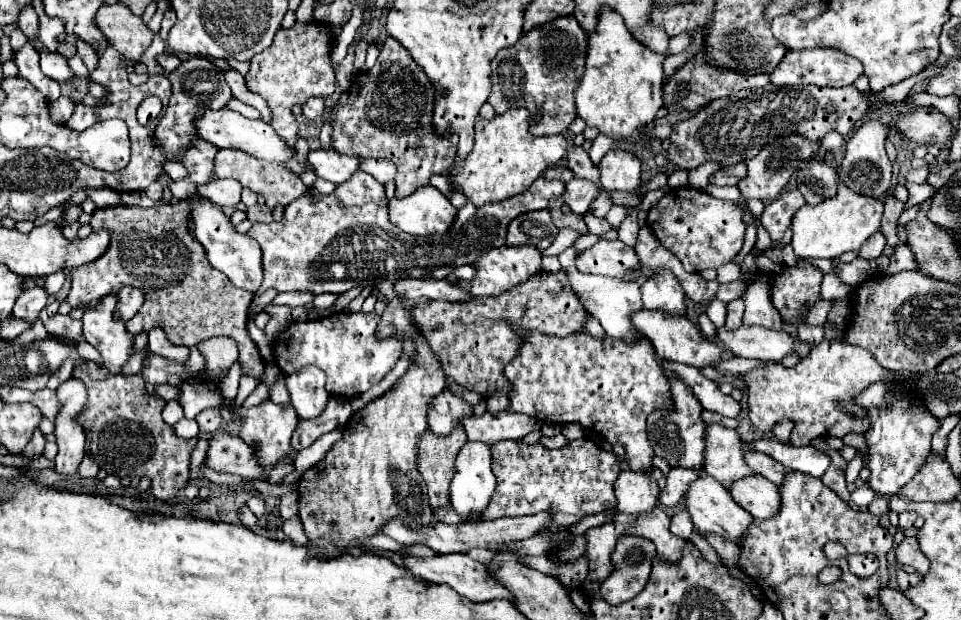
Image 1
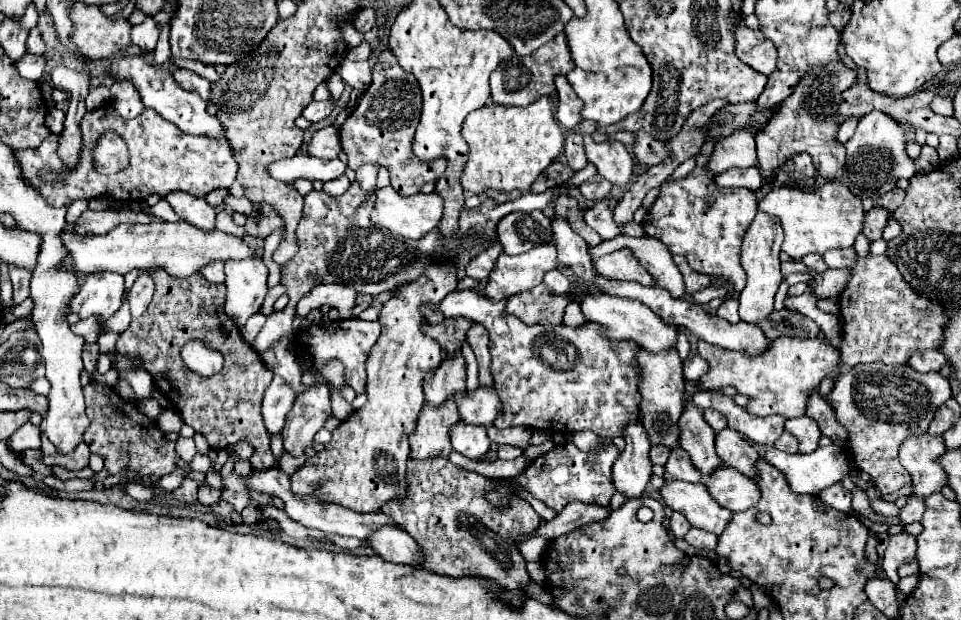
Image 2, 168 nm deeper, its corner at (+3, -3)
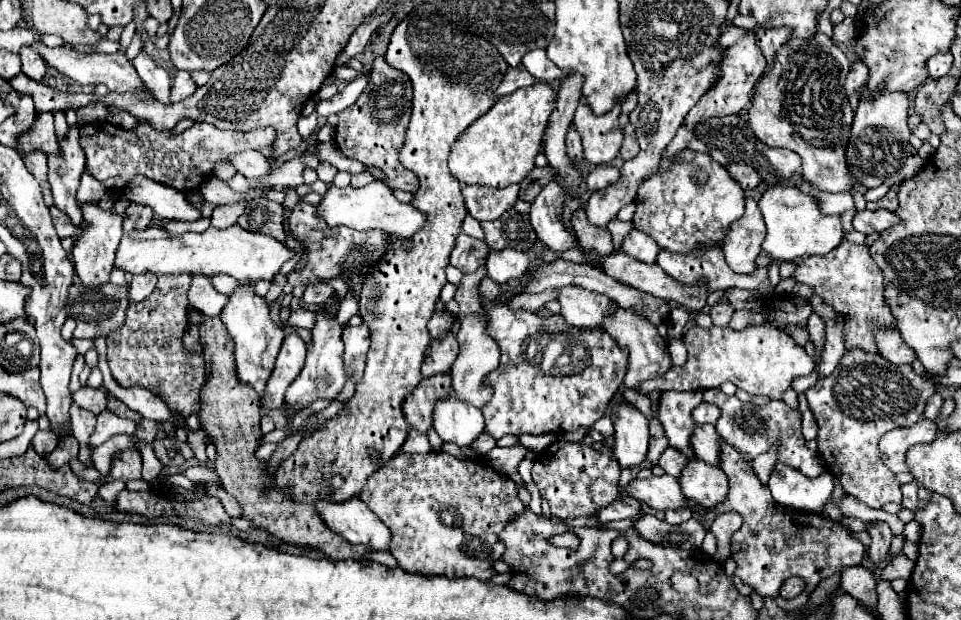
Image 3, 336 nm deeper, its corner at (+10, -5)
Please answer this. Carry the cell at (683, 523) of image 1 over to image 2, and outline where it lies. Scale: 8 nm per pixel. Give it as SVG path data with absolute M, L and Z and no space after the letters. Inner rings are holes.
M672 513L672 517L670 517L670 529L672 529L676 539L684 539L684 535L690 529L690 523L686 521L686 517L682 513Z

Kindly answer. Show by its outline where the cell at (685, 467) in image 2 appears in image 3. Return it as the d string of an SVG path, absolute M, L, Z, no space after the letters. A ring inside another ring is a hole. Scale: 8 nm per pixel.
M667 447L667 449L661 453L657 465L659 465L667 475L679 477L679 475L681 475L681 469L683 469L683 465L685 465L685 459L687 459L685 453L677 451L675 447Z

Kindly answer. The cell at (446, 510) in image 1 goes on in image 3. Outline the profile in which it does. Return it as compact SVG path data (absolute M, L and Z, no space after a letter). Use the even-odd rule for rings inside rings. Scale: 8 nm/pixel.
M431 451L427 455L397 453L393 463L387 463L367 479L359 497L389 527L389 553L397 559L401 569L419 575L445 575L449 579L475 577L487 581L493 575L491 565L499 561L505 551L497 539L499 531L509 519L523 511L523 503L517 497L517 485L509 477L503 477L481 459L455 459L443 451Z

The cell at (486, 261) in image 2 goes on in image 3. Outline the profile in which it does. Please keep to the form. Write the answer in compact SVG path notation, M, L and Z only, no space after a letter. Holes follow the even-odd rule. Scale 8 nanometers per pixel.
M461 233L457 237L455 249L451 251L449 263L463 273L473 273L479 269L479 265L485 263L487 253L489 253L489 247L485 241L479 241L479 239L473 239L473 237Z

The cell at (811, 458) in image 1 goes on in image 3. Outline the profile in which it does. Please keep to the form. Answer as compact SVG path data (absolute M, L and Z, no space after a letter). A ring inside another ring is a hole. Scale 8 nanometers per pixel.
M775 465L769 491L777 503L793 511L821 513L833 493L833 475L825 469L821 477L809 479L791 467Z

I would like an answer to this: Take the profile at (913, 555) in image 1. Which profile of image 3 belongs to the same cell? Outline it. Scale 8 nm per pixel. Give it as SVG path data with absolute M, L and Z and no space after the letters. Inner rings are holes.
M875 521L867 529L867 533L871 537L871 547L867 549L867 553L869 553L869 557L871 557L873 563L879 563L889 553L889 545L891 545L891 539L893 539L891 529L889 529L889 525L885 521Z

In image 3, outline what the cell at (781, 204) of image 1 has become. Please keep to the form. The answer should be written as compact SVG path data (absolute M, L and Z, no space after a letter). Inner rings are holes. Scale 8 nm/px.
M753 197L745 199L745 213L741 219L729 225L725 235L723 253L727 265L737 273L751 273L757 269L755 259L761 253L761 243L765 239L763 215Z

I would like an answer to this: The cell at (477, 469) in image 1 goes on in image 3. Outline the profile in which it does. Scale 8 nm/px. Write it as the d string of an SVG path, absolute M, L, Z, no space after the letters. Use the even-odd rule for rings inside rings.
M451 393L445 399L437 399L433 407L433 427L443 441L469 447L477 435L483 433L485 421L481 409L471 407L471 403L457 401Z

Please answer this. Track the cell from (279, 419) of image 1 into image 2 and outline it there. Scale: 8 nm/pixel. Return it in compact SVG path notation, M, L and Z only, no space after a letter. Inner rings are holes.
M274 375L270 387L266 389L264 403L262 403L264 425L270 435L278 435L284 431L286 417L292 411L294 399L296 399L296 393L284 383L280 375Z

